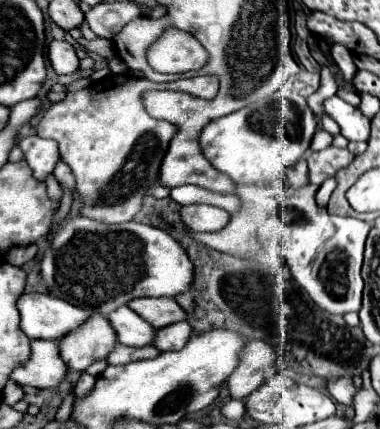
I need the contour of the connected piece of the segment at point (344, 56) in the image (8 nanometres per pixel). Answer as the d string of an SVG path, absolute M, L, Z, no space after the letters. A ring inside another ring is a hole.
M334 44L332 50L330 50L330 54L332 54L336 66L340 66L340 70L342 70L342 74L344 74L344 80L352 84L352 78L354 78L354 74L356 74L356 66L354 66L354 62L352 62L350 50L348 50L346 46L342 46L342 44Z

